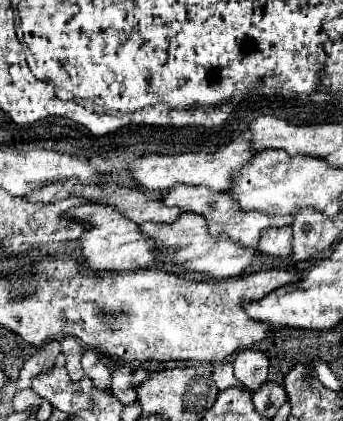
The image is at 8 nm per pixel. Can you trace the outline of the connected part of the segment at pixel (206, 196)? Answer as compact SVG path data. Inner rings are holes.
M177 185L173 191L169 191L165 197L161 197L163 201L165 201L165 205L173 205L173 207L179 207L181 211L185 211L185 213L189 213L189 211L193 211L193 213L199 213L199 215L203 215L203 217L207 217L209 219L209 223L211 223L211 227L209 227L209 231L211 233L227 233L237 245L243 245L243 247L257 247L257 243L259 243L259 239L261 239L261 231L267 231L269 227L285 227L285 225L291 225L293 223L293 217L297 215L297 213L293 213L293 215L279 215L279 217L269 217L269 215L263 215L263 213L259 213L259 211L241 211L241 207L239 207L239 203L237 203L237 199L233 199L233 195L229 195L229 191L211 191L209 187L189 187L189 185Z

